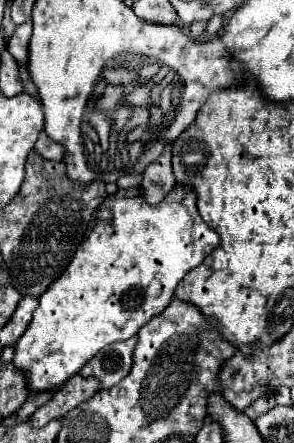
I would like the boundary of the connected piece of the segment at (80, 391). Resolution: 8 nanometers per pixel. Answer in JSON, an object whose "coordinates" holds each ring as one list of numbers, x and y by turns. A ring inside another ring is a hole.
{"coordinates":[[74,375,72,379,68,379,68,383,64,383,64,387,60,391,56,391,52,395,52,399,48,399,30,417,30,421,34,427,44,427,52,419,64,417,70,409,74,409,82,401,90,399,98,391,100,391,100,383,96,383,96,379,82,379,82,375]]}

